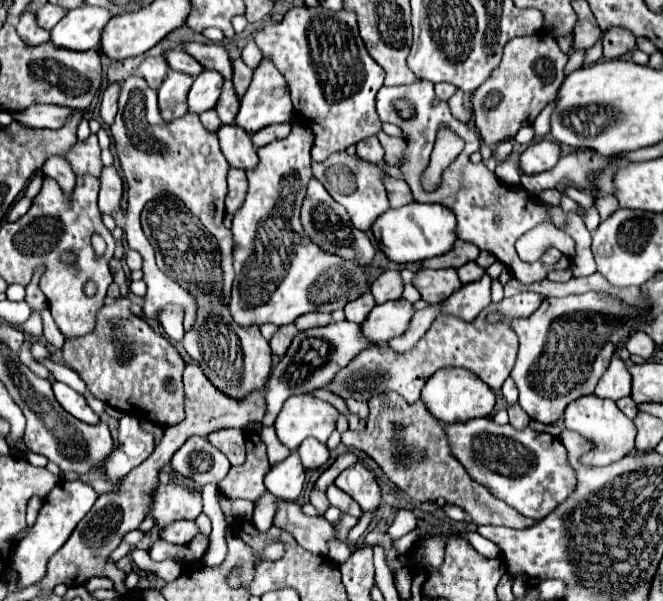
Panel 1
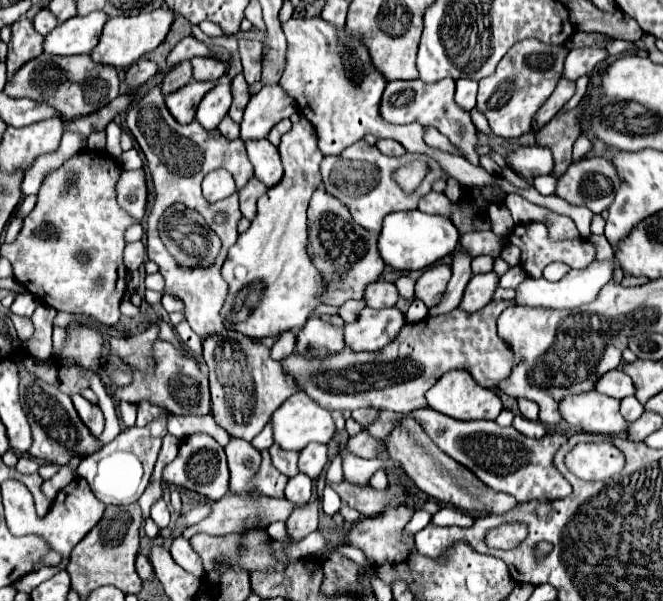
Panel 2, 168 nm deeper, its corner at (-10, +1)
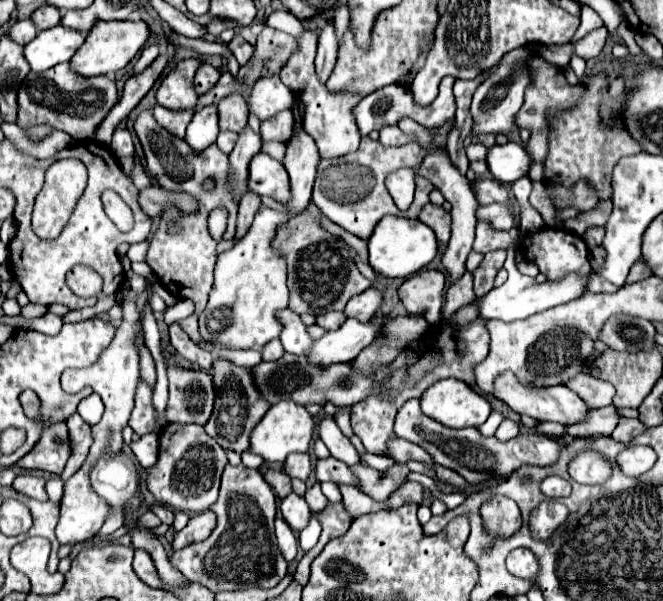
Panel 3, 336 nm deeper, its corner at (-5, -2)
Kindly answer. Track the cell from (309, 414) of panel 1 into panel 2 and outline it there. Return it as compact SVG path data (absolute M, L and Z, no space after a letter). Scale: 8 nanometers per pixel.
M298 391L298 393L290 395L290 397L274 411L270 423L272 423L274 443L278 443L284 451L302 451L310 441L314 441L314 443L328 443L330 437L332 437L334 431L336 431L330 411L324 409L324 407L320 407L318 403L314 403L304 391Z

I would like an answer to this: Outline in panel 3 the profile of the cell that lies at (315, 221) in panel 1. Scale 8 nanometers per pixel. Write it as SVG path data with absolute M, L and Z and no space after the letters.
M309 204L309 208L305 212L295 216L293 220L289 220L289 224L287 224L289 234L281 234L281 228L279 228L279 234L277 234L277 250L287 258L287 264L289 264L289 290L291 290L289 308L297 314L319 316L321 312L343 310L351 296L361 294L363 290L367 290L371 286L371 282L359 272L359 268L355 264L355 258L353 258L353 252L347 248L347 244L339 236L329 234L321 226L321 218L323 218L321 210L313 204Z

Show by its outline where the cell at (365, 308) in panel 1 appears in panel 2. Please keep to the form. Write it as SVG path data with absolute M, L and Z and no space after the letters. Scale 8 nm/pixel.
M346 301L346 305L342 305L342 307L338 309L338 315L344 319L344 323L352 323L352 321L356 321L358 313L360 313L364 307L366 307L364 301Z

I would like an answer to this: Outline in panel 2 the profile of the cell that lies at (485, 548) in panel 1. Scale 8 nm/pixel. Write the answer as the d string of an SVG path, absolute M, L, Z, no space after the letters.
M448 505L448 507L442 507L432 516L431 523L438 526L460 525L460 527L470 527L474 523L474 519L470 515L464 515L460 509L454 509L452 505Z

